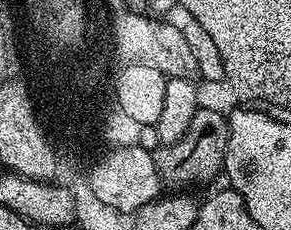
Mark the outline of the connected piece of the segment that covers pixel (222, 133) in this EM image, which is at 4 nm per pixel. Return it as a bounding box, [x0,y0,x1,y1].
[152,108,229,188]

